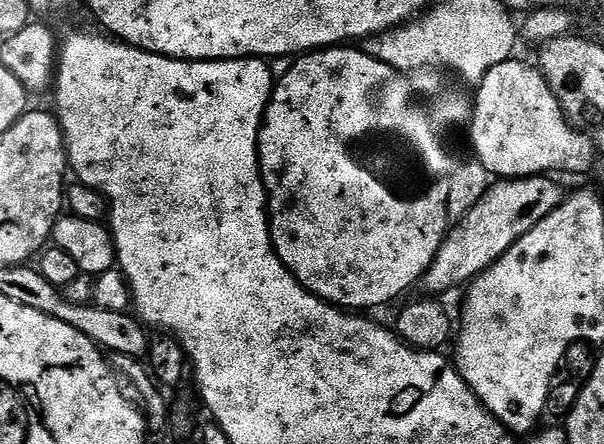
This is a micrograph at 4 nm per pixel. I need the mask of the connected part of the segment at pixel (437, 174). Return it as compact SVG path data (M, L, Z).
M336 46L308 52L300 55L292 63L291 69L278 77L277 83L271 89L271 100L263 115L263 124L259 127L259 172L263 175L263 186L267 189L271 244L281 262L314 296L344 310L367 310L363 308L379 308L422 281L437 250L443 244L443 237L449 231L449 152L439 145L438 139L440 137L421 107L407 77L393 70L384 60L373 58L358 47Z

